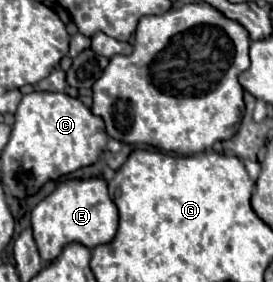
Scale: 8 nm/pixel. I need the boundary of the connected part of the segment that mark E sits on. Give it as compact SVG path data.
M84 177L84 179L68 179L60 183L48 197L44 197L32 209L32 231L38 245L38 251L44 261L52 261L64 249L66 243L78 241L88 249L96 245L110 243L118 229L118 207L108 193L108 185L104 177Z

